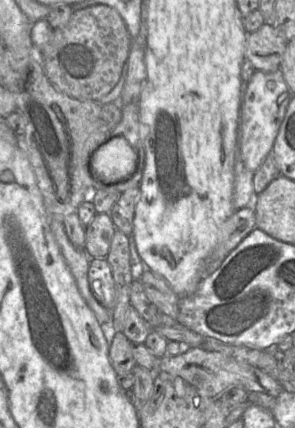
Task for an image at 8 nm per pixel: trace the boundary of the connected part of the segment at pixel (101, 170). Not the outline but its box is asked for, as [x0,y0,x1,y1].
[90,137,138,183]

